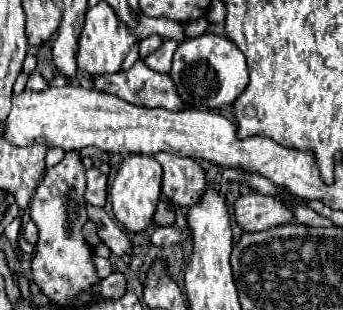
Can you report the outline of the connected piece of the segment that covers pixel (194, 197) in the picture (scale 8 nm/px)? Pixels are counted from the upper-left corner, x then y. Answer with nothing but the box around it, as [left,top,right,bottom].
[154,153,204,207]

